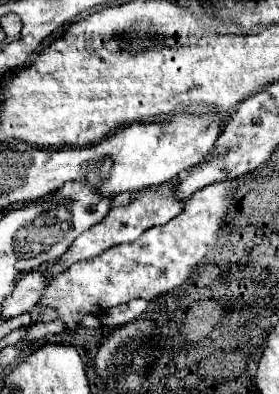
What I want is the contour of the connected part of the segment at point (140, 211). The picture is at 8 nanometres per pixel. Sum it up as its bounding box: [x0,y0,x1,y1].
[33,179,185,279]

